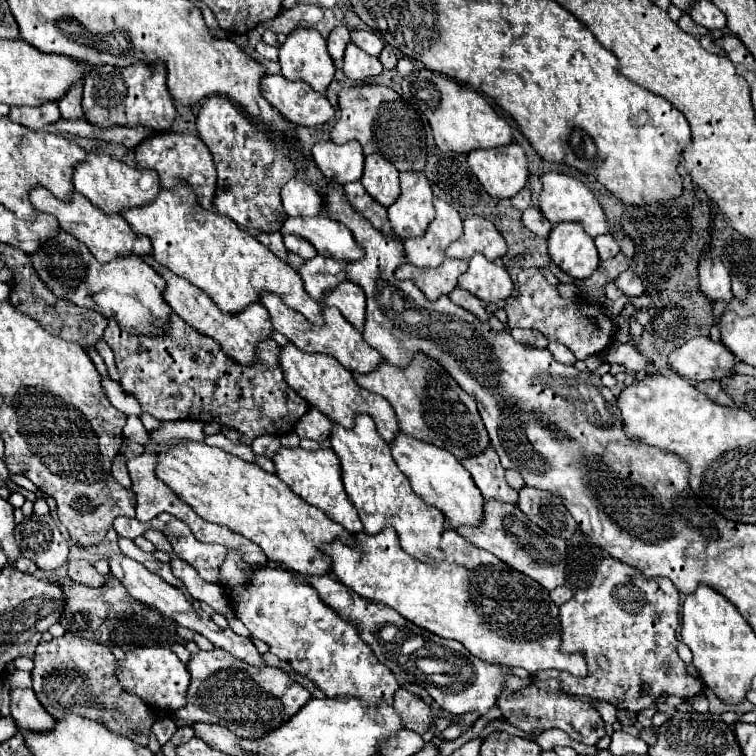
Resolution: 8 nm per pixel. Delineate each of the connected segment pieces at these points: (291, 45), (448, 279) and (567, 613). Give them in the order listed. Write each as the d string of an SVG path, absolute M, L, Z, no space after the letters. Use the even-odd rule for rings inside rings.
M298 27L280 47L280 67L288 81L304 81L314 91L324 93L334 77L334 61L326 49L326 39L316 29Z
M444 259L444 263L436 269L420 269L416 265L404 263L396 269L398 279L414 279L420 291L430 299L438 299L440 295L448 295L456 285L458 277L466 271L468 261L462 259Z
M614 557L602 559L594 585L588 589L576 591L576 595L560 605L560 619L562 619L562 651L564 653L576 653L582 651L586 655L590 677L570 677L562 671L540 671L536 673L536 679L558 679L560 687L568 695L588 695L592 699L602 699L612 703L616 709L624 709L630 713L640 713L642 709L652 707L664 693L668 695L680 695L684 699L690 699L698 695L704 685L696 677L688 677L686 667L682 659L676 653L676 629L680 625L680 591L674 587L670 579L646 579L638 569L624 565L616 561ZM648 683L652 687L652 693L644 697L640 693L640 685Z

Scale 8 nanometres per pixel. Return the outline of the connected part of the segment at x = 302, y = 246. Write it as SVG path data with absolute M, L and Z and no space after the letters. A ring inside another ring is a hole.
M286 235L286 237L284 237L284 245L286 245L286 249L288 249L288 251L292 251L292 253L300 255L300 257L302 257L302 259L306 259L306 261L318 255L318 253L316 253L316 249L314 249L306 239L296 237L296 235Z

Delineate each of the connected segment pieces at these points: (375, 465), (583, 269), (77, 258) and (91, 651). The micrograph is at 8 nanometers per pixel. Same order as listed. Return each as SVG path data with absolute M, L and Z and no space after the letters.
M358 415L354 429L344 429L334 425L332 449L342 465L342 481L348 493L348 499L358 509L358 515L364 525L364 533L374 535L386 527L394 527L400 539L400 547L424 561L442 561L440 537L444 533L444 515L438 509L428 507L410 487L408 477L398 469L390 453L390 445L378 435L376 425L370 415Z
M578 223L554 225L548 237L548 253L550 259L574 279L588 279L600 263L594 239L590 239Z
M60 231L54 239L46 241L38 253L30 255L30 259L40 279L56 297L68 299L78 307L94 309L106 319L114 317L118 325L130 333L154 337L154 333L162 333L162 329L170 323L172 309L164 301L166 281L140 257L128 255L100 265L86 245L66 231Z
M64 633L52 641L38 643L32 669L32 689L42 707L56 721L74 713L84 719L94 719L112 733L128 737L146 747L150 739L150 727L154 723L154 713L142 699L126 693L122 685L118 685L118 679L114 677L116 669L118 661L108 647L72 633Z

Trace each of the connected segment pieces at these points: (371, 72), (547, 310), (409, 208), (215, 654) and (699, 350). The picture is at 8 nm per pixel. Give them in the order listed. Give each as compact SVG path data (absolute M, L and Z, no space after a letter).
M350 43L346 47L346 53L344 53L342 71L352 81L364 81L366 77L380 75L384 71L384 67L382 67L378 57L372 57L372 55L364 53L362 49L358 49L354 43Z
M538 267L524 269L518 275L518 293L506 301L504 305L508 313L508 327L526 327L538 329L548 341L558 341L572 349L576 359L586 359L594 353L604 351L614 333L612 319L598 305L588 305L580 299L564 299L558 289L550 285L544 273Z
M400 173L400 189L398 201L388 207L388 219L394 233L404 241L426 233L434 219L434 205L432 189L424 173Z
M222 649L192 653L188 671L192 673L192 683L188 687L188 705L174 713L178 725L192 725L198 721L216 723L230 729L238 737L258 739L288 721L312 697L282 669L270 665L260 669L252 667L244 661L234 659Z
M694 337L670 353L668 365L686 379L724 379L734 375L736 357L710 337Z

